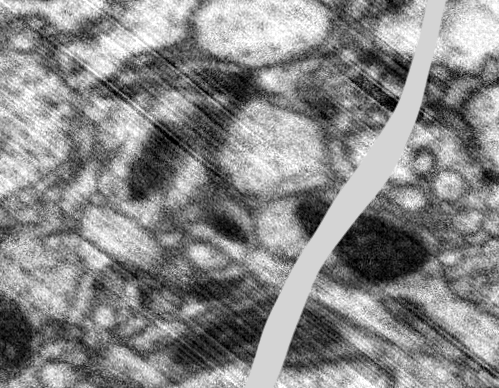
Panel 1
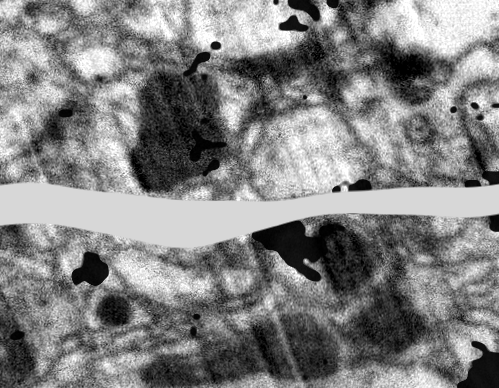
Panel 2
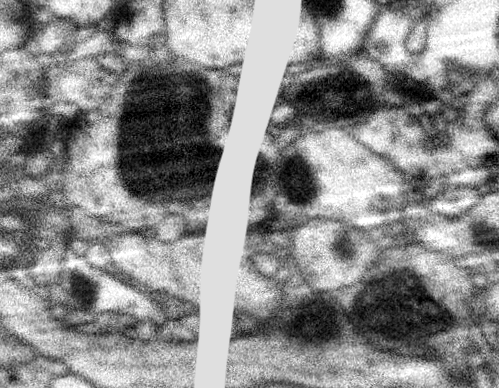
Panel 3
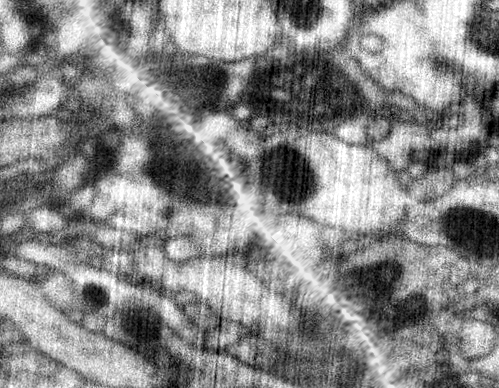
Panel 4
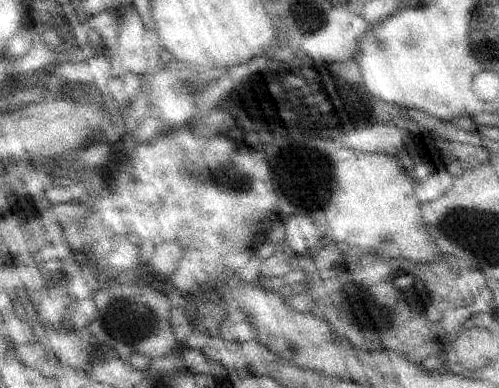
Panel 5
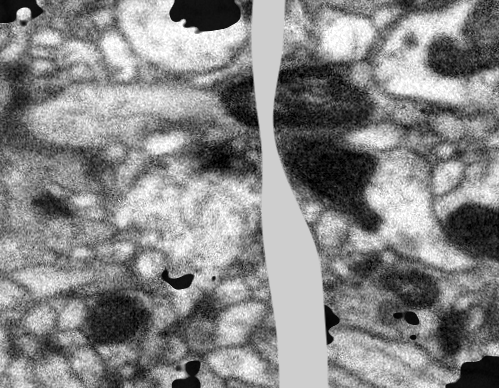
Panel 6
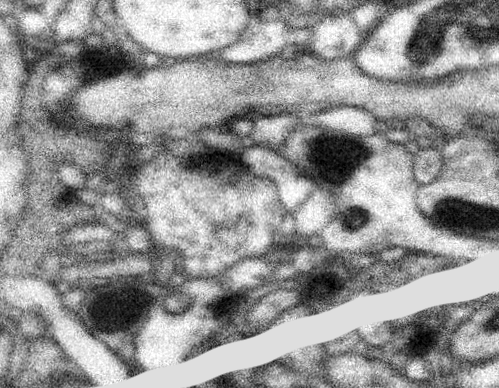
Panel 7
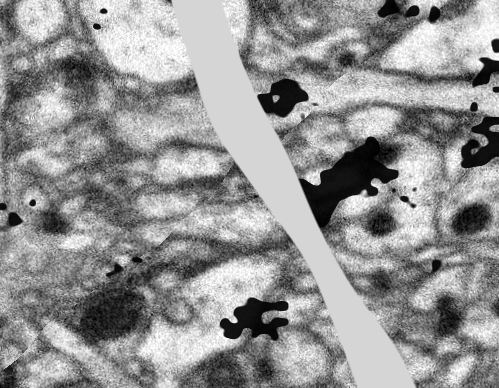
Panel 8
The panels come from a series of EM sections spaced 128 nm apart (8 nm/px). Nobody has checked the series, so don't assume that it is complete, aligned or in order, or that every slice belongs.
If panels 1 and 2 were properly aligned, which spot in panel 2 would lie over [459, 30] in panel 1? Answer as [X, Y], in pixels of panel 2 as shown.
[449, 8]

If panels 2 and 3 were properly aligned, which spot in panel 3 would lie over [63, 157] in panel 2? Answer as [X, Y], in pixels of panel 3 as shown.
[49, 179]

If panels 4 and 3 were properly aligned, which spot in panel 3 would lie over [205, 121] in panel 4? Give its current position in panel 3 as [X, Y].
[196, 123]

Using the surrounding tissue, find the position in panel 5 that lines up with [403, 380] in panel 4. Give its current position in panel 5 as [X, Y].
[410, 383]

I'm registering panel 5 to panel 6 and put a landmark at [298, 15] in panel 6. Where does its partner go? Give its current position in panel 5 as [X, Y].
[284, 17]

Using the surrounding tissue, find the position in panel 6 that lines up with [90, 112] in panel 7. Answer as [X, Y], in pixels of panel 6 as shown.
[84, 125]

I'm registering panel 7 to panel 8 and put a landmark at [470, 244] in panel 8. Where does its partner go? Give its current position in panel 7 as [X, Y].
[450, 236]

